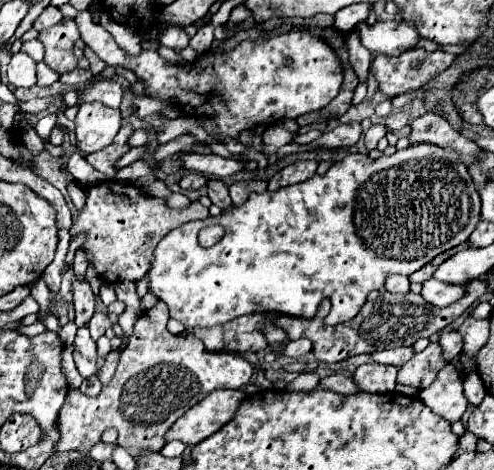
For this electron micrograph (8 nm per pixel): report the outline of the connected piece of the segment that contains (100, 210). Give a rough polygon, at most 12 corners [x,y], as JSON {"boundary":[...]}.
{"boundary":[[135,184],[87,190],[71,236],[109,282],[149,272],[165,234],[209,210],[173,210]]}

